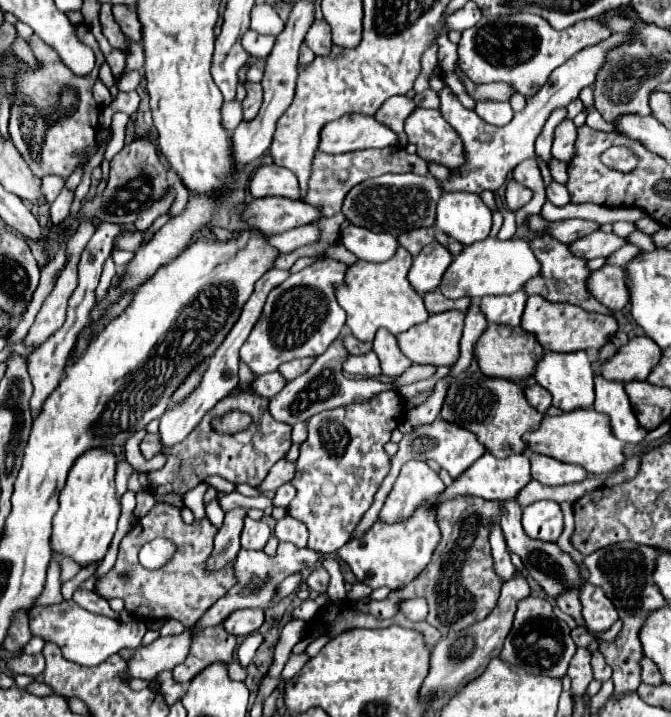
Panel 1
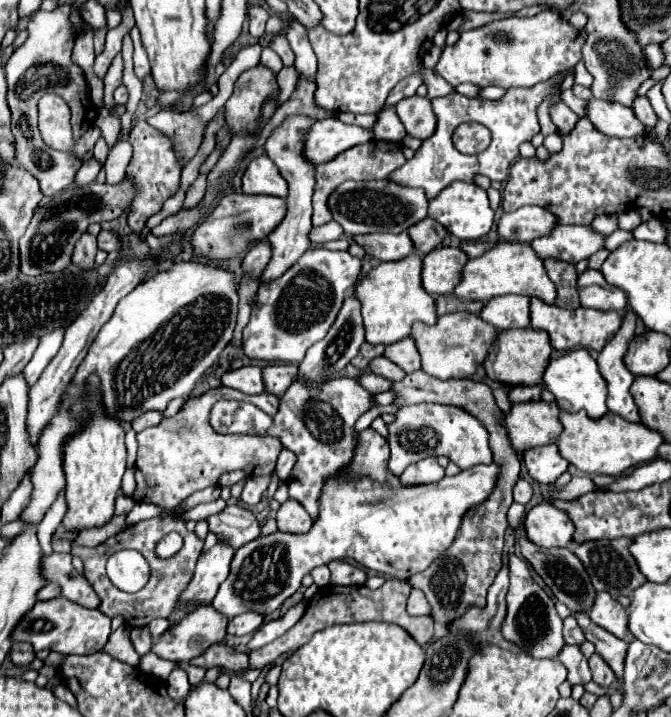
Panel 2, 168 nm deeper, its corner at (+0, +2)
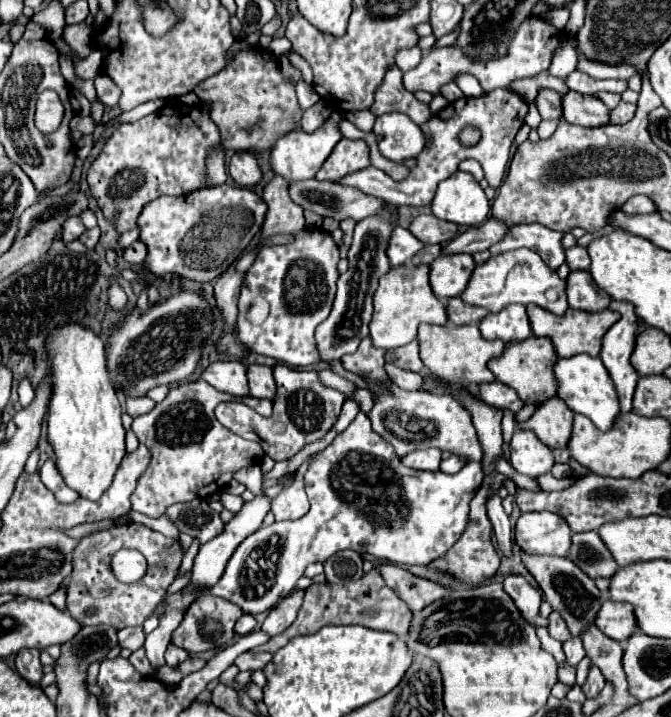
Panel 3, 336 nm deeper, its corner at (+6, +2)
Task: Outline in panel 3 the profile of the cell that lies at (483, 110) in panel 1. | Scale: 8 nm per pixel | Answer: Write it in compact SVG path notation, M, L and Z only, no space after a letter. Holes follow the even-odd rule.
M453 81L452 83L448 83L444 85L440 89L440 93L446 97L449 103L452 103L452 101L456 101L462 97L464 97L464 94L460 90L460 88L456 85L456 83Z

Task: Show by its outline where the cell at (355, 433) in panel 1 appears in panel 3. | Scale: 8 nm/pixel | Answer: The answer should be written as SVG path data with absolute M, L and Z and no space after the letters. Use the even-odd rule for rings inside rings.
M276 365L272 367L272 371L278 391L274 397L274 413L270 417L258 415L248 405L226 401L216 407L216 419L232 433L250 441L258 441L264 453L274 457L276 461L288 461L300 449L304 449L304 445L322 439L322 435L326 435L334 427L346 397L340 391L326 387L316 371L294 371L286 365Z

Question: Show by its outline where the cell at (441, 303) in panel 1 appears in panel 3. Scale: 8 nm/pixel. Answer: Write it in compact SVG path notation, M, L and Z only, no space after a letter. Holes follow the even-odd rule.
M460 297L448 299L448 303L446 303L446 313L448 313L448 321L450 321L452 325L478 323L482 317L488 315L486 309L474 307L474 305L466 305Z

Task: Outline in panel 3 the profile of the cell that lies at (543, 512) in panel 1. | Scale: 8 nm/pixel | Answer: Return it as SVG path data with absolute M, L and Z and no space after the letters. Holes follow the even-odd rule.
M550 511L522 513L514 527L514 539L522 551L534 555L568 555L570 527Z

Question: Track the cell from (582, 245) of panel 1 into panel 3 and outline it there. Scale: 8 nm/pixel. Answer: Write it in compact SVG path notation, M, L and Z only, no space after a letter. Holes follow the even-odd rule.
M514 225L500 243L490 247L490 253L498 255L504 251L528 247L536 251L552 271L556 271L566 261L562 237L564 237L562 231L546 229L544 225Z

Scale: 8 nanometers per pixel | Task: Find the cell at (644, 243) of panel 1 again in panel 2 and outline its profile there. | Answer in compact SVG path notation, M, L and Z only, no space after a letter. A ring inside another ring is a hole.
M617 229L614 231L611 235L606 237L605 240L605 248L613 251L618 246L620 246L623 242L629 241L630 239L633 239L632 232L625 231L622 229Z

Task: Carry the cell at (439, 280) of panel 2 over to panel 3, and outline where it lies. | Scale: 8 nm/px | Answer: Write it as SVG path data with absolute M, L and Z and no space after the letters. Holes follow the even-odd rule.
M440 253L430 265L430 287L438 299L458 297L474 269L474 259L466 253Z

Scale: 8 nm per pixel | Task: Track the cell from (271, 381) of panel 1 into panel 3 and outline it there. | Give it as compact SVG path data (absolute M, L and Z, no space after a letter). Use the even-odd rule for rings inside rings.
M216 361L202 373L202 379L208 381L214 389L232 393L234 397L248 395L248 377L246 365L240 361Z

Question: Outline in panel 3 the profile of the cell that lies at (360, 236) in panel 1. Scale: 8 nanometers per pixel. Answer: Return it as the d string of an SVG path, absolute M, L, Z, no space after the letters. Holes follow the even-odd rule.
M398 225L390 235L390 245L386 249L386 255L390 257L390 265L396 267L402 263L408 263L422 247L424 245L408 229Z

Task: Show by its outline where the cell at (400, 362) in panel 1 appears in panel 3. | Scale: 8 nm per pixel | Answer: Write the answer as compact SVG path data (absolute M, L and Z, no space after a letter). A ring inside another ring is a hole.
M410 341L408 345L402 345L398 349L390 349L386 351L386 361L398 365L400 369L408 369L408 371L422 371L422 361L418 357L418 341Z

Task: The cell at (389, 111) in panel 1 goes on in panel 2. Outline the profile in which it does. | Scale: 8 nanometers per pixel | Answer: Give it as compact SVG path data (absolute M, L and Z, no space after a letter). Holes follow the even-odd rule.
M394 107L384 109L384 111L380 113L378 123L374 125L374 139L398 143L398 141L400 141L400 137L402 137L404 133L406 133L406 131L404 131L404 125L398 121Z

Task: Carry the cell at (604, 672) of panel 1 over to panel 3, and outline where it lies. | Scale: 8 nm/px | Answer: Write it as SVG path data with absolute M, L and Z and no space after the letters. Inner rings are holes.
M590 665L590 673L588 673L588 679L586 679L586 683L584 683L584 693L586 693L586 697L596 697L600 691L602 691L602 687L604 687L604 677L602 677L602 673L600 673L600 669L596 667L596 665Z

